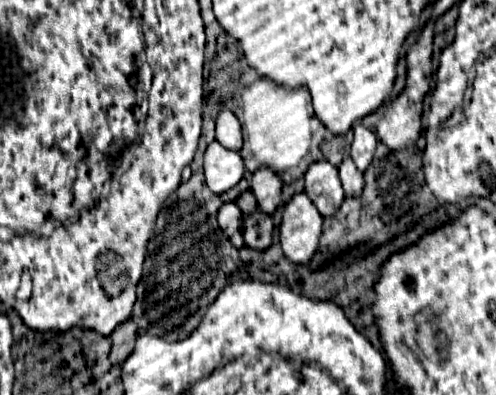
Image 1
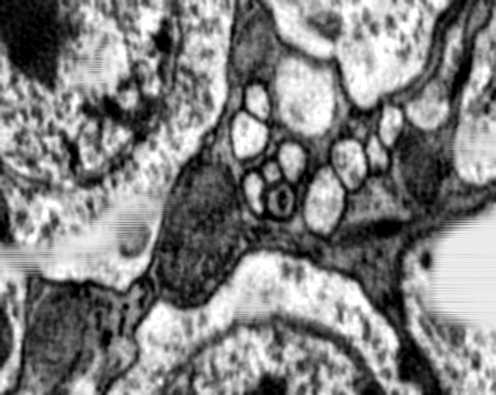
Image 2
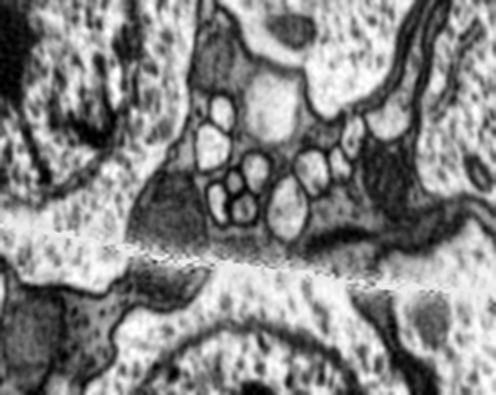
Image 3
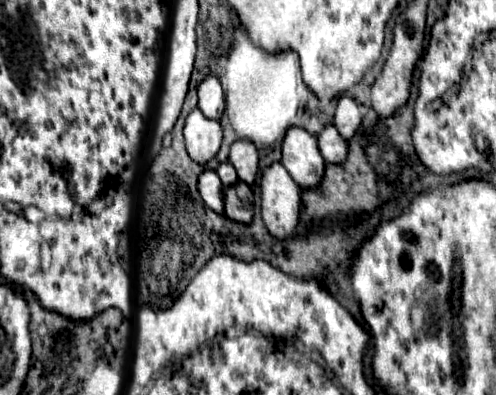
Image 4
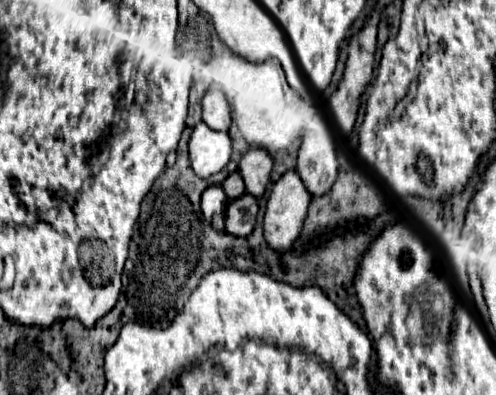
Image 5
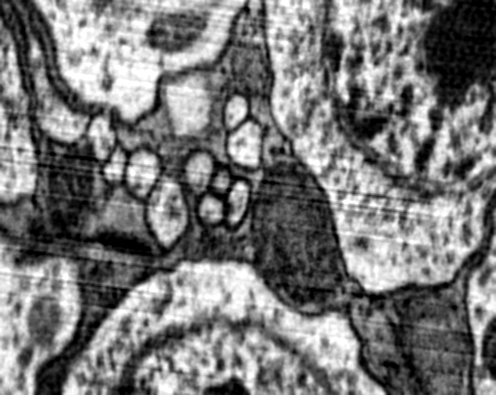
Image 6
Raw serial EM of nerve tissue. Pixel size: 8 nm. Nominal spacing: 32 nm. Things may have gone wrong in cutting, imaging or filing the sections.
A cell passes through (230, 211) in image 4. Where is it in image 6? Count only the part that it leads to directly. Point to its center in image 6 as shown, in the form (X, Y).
(212, 209)

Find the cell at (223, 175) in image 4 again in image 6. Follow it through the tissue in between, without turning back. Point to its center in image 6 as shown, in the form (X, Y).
(221, 180)

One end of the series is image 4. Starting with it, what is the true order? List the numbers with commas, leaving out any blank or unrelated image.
4, 5, 1, 2, 3, 6

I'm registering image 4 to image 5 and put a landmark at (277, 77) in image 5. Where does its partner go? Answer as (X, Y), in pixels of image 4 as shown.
(293, 73)

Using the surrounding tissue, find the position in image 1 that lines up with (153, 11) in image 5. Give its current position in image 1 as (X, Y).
(180, 36)

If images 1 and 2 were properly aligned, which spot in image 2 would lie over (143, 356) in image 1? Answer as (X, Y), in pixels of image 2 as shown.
(158, 320)

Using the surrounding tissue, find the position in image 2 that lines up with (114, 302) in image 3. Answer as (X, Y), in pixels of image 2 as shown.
(136, 296)

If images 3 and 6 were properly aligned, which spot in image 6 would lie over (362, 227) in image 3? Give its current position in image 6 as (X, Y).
(98, 229)

